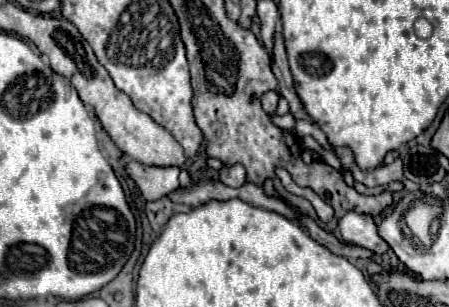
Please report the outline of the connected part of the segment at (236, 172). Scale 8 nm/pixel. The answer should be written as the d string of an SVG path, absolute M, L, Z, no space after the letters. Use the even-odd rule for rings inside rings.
M231 165L231 167L223 167L219 171L219 179L221 183L229 185L229 187L239 187L245 183L245 167L243 165Z

